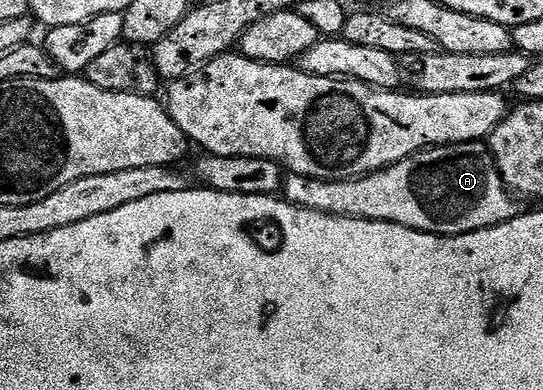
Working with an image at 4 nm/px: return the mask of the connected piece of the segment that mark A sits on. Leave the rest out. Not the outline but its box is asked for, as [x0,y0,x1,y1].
[283,141,521,237]

